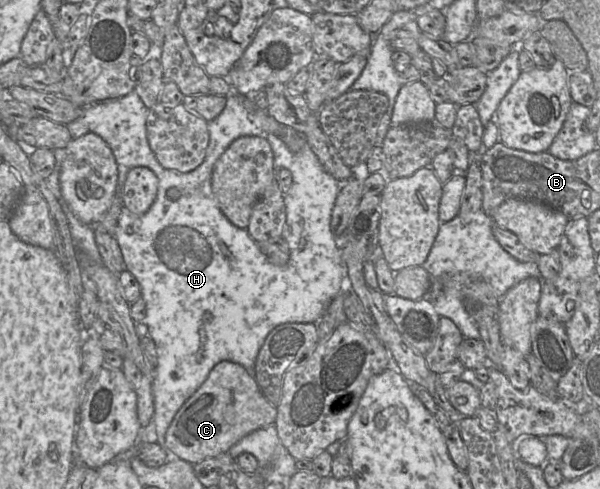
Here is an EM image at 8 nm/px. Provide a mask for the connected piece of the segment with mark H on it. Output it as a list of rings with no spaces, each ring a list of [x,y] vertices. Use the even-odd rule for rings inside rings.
[[[135,90],[129,94],[113,99],[104,100],[99,103],[95,103],[87,106],[83,109],[83,113],[80,117],[74,121],[65,124],[73,138],[81,137],[89,132],[93,132],[99,135],[105,140],[105,142],[111,148],[118,166],[118,181],[117,181],[117,194],[120,194],[123,204],[123,187],[128,173],[131,169],[137,166],[148,167],[151,169],[158,178],[158,191],[157,196],[150,207],[150,209],[142,214],[136,215],[129,211],[125,206],[122,207],[118,224],[115,230],[115,238],[121,248],[121,252],[124,258],[126,269],[132,273],[140,284],[141,297],[146,304],[146,315],[141,323],[145,324],[148,329],[148,334],[155,343],[157,351],[157,365],[153,371],[153,396],[154,396],[154,417],[153,422],[150,422],[145,428],[141,427],[139,443],[158,443],[162,447],[165,445],[166,432],[172,423],[173,418],[183,406],[183,404],[197,391],[197,389],[205,382],[209,373],[215,365],[221,361],[232,361],[243,366],[248,372],[253,374],[255,368],[255,362],[258,353],[265,342],[265,339],[269,333],[276,327],[286,323],[317,323],[321,317],[326,313],[326,310],[330,302],[344,290],[346,279],[343,278],[343,262],[340,255],[340,251],[336,245],[336,238],[332,234],[330,228],[330,221],[332,216],[332,210],[340,190],[340,184],[333,176],[325,171],[322,164],[308,148],[303,148],[300,152],[292,152],[286,146],[286,144],[278,137],[280,135],[281,123],[276,121],[272,116],[268,114],[266,110],[258,108],[252,96],[246,96],[239,94],[235,91],[231,91],[227,97],[226,105],[223,111],[213,120],[207,123],[209,131],[209,144],[206,151],[206,156],[203,162],[193,171],[182,173],[179,171],[173,171],[162,167],[157,161],[153,151],[150,148],[147,134],[146,134],[146,120],[149,109],[142,102],[141,98]],[[242,136],[262,136],[268,140],[272,152],[273,163],[276,170],[286,168],[292,173],[292,184],[289,190],[284,193],[284,203],[286,208],[286,221],[283,227],[281,237],[284,238],[289,246],[290,258],[286,265],[277,266],[270,263],[265,255],[260,251],[258,244],[252,239],[247,229],[238,228],[233,225],[219,208],[218,202],[212,191],[212,171],[216,161],[223,154],[223,152],[229,147],[229,145],[237,138]],[[171,187],[176,187],[181,191],[181,197],[178,200],[172,201],[167,197],[167,191]]]

